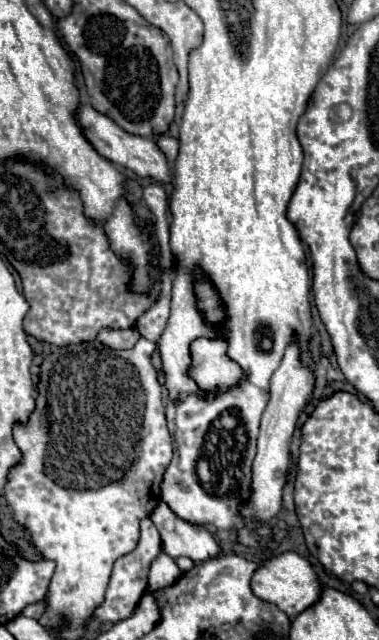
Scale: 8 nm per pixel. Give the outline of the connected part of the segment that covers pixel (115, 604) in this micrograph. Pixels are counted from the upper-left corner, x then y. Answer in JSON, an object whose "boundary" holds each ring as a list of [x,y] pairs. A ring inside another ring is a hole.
{"boundary":[[[143,518],[141,520],[141,536],[139,536],[139,544],[133,552],[121,556],[115,560],[113,564],[113,572],[111,572],[111,580],[105,592],[105,600],[93,610],[93,618],[101,620],[101,622],[121,622],[125,618],[129,618],[133,614],[133,610],[137,608],[141,596],[147,590],[147,572],[151,562],[161,554],[161,538],[157,528],[153,526],[151,518]]]}

